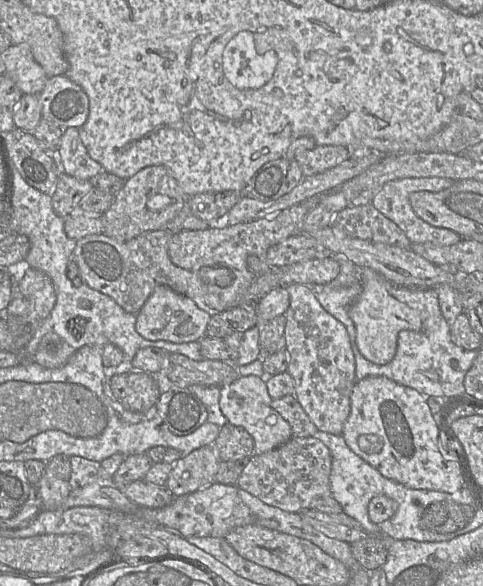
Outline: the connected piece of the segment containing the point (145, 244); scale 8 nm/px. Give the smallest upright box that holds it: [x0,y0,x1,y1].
[72,229,256,316]

